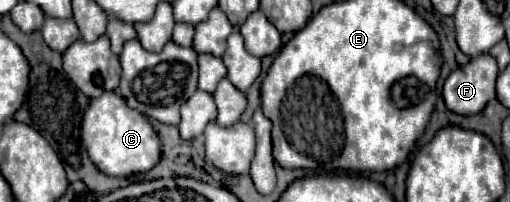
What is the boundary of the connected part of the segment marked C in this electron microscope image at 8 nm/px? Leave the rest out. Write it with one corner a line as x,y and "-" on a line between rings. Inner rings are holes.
109,90
109,94
101,94
101,98
91,98
81,122
81,140
93,164
109,176
147,172
159,162
161,154
159,136
147,118
141,112
129,108
125,98
113,90

